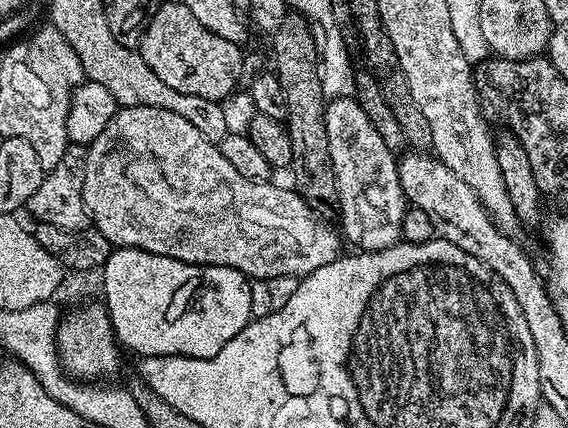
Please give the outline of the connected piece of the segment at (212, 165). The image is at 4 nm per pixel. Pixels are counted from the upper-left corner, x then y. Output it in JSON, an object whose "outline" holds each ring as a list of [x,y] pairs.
{"outline":[[[120,106],[110,124],[86,147],[82,196],[91,225],[96,225],[95,233],[113,247],[129,246],[195,266],[234,268],[252,280],[278,276],[305,278],[319,266],[341,257],[342,238],[308,207],[295,189],[274,183],[272,180],[252,182],[242,176],[222,156],[219,145],[202,136],[182,116],[166,112],[166,108]]]}

